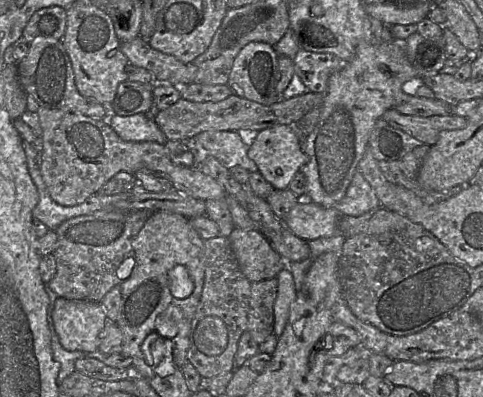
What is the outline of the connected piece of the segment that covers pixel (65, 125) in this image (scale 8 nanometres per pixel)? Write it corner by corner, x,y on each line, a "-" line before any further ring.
39,107
42,135
39,139
37,164
49,195
58,204
73,206
84,202
115,174
126,171
149,173
168,179
174,191
195,199
208,201
226,199
233,224
241,229
259,229
246,210
234,197
228,195
215,179
204,174
199,167
182,167
174,164
165,145
156,142
127,142
110,127
106,119
95,119
61,109

